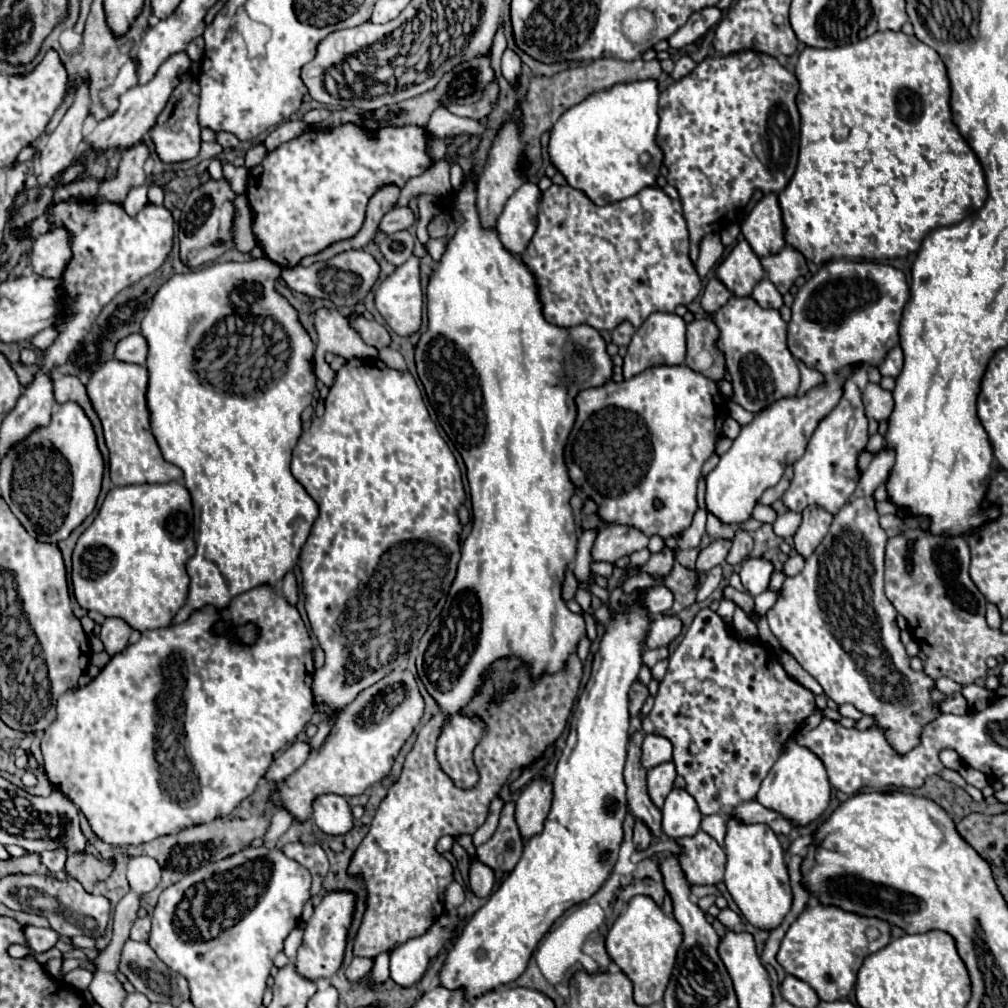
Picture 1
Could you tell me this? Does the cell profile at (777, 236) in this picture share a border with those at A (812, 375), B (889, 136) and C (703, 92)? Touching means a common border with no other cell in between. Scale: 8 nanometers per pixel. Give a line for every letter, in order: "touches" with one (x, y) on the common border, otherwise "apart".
A: apart
B: touches (782, 219)
C: touches (769, 193)

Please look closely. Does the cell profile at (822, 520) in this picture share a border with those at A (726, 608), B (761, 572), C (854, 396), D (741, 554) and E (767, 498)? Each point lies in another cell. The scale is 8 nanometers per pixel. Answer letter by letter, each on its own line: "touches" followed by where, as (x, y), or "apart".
A: apart
B: apart
C: touches (818, 507)
D: apart
E: apart

